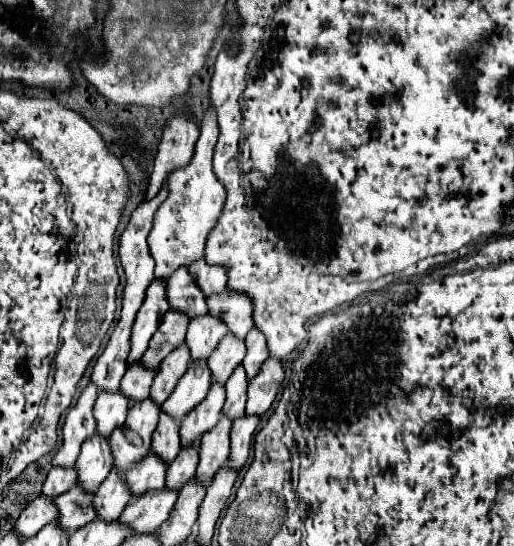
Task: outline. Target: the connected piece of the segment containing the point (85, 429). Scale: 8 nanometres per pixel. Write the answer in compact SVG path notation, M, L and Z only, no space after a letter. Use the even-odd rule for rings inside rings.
M89 384L83 394L79 396L77 404L65 416L63 424L63 446L53 458L55 468L71 468L81 452L81 444L95 434L95 418L93 418L93 404L97 398L97 388Z

